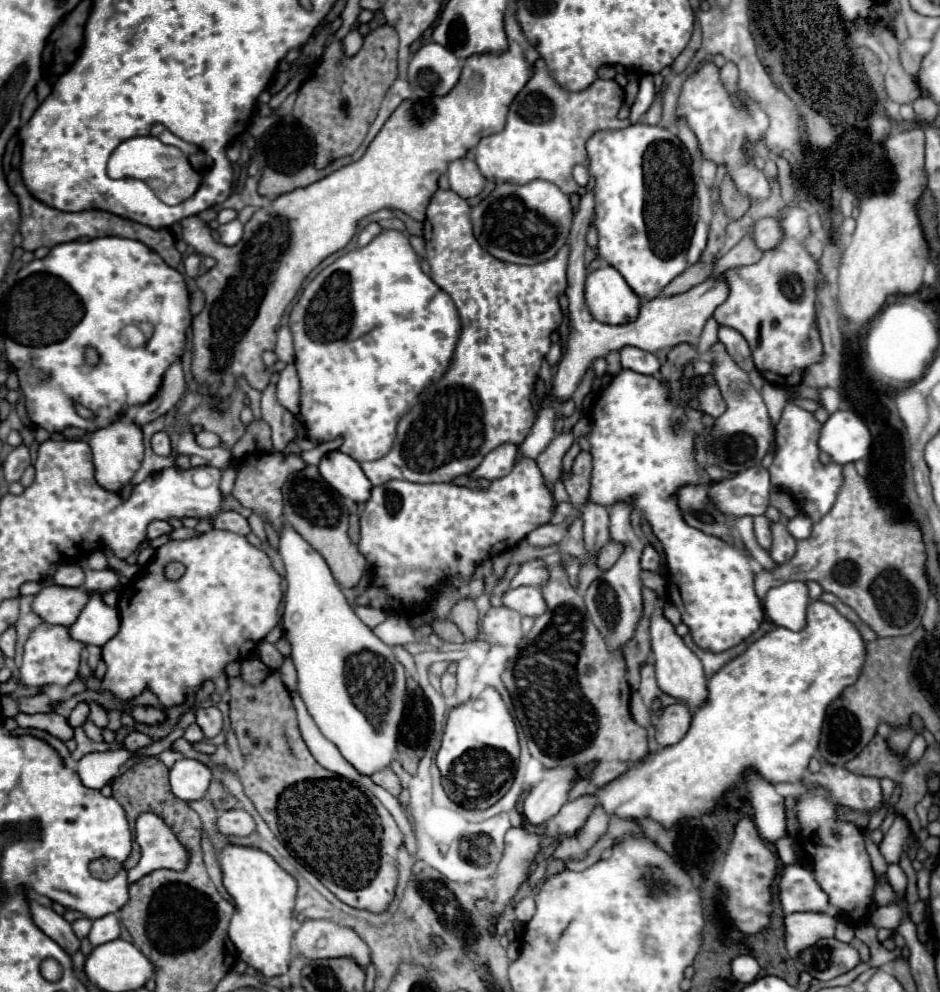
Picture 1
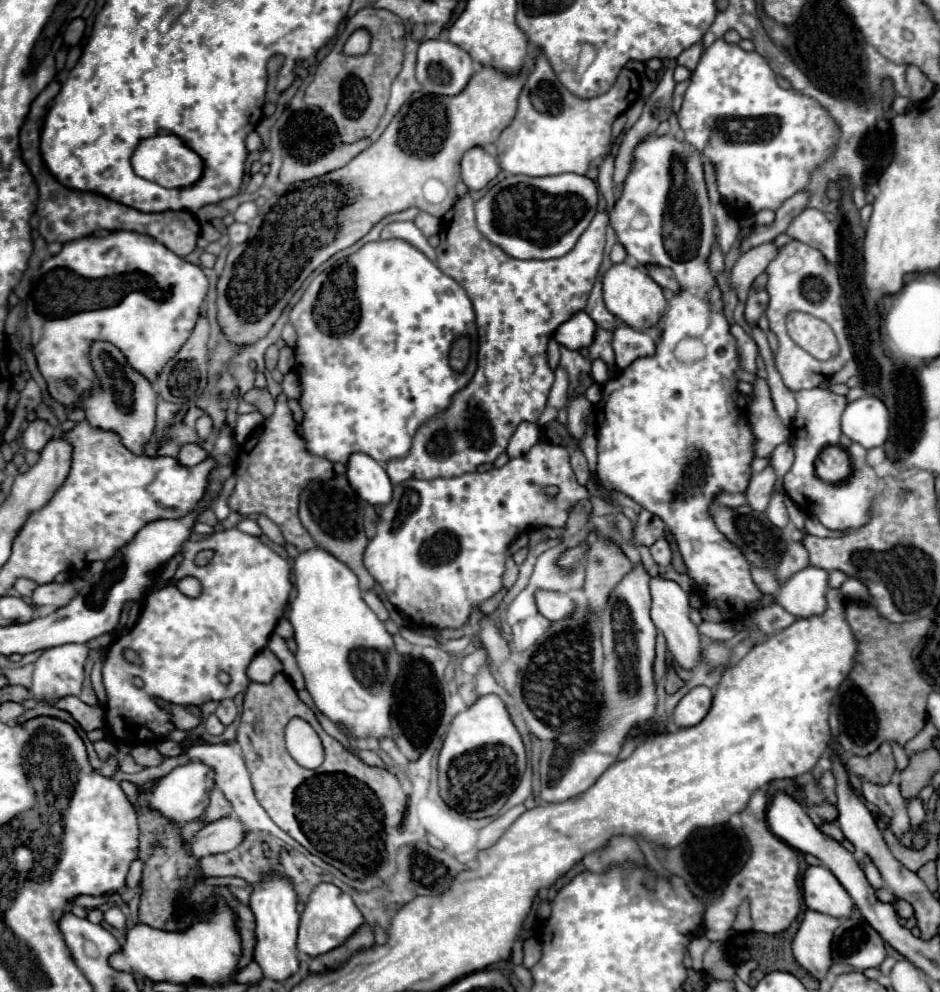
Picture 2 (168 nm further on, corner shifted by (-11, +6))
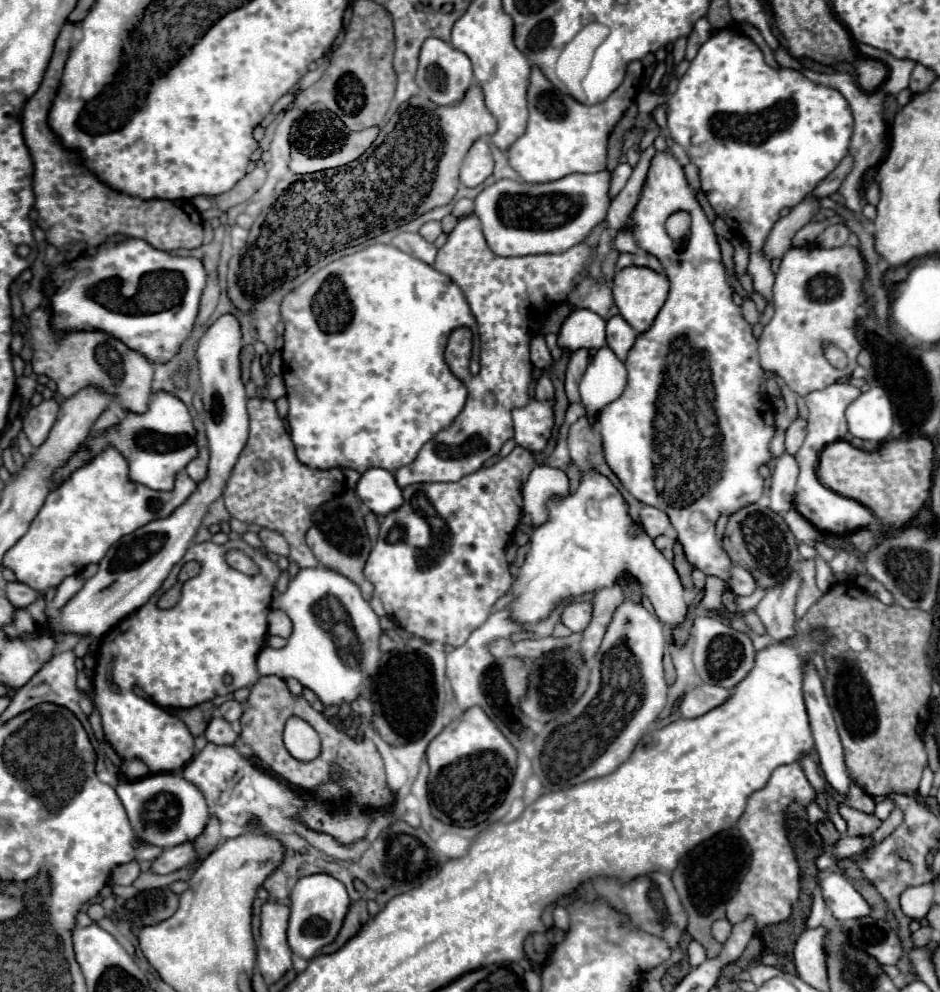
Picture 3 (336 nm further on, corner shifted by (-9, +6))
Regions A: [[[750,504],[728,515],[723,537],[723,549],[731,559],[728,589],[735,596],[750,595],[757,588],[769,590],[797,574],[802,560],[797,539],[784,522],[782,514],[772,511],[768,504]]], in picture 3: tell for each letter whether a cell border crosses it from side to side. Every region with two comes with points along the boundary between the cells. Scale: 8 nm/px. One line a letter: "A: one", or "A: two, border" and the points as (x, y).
A: two, border (732, 564), (738, 564), (743, 567), (751, 575), (757, 587)

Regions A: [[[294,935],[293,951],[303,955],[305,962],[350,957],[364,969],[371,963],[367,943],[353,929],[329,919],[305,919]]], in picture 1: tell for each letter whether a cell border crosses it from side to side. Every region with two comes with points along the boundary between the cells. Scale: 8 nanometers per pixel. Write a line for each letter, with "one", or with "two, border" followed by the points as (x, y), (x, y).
A: one

